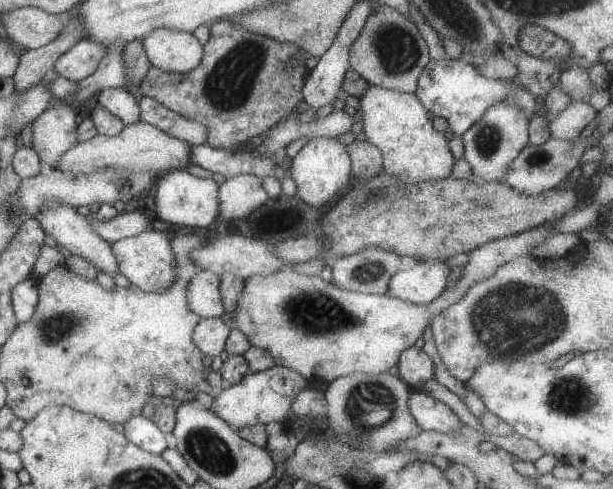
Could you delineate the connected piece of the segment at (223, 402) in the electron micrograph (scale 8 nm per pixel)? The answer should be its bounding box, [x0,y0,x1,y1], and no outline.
[209,364,309,429]

